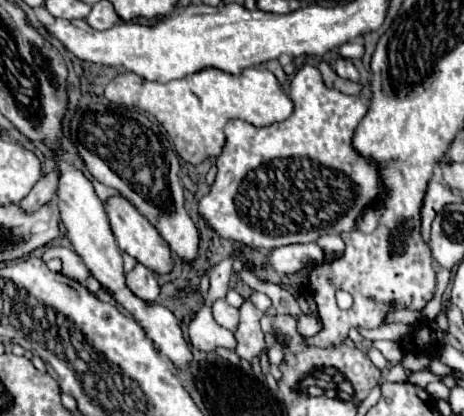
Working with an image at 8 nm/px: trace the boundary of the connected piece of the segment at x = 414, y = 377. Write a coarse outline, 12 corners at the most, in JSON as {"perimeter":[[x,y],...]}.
{"perimeter":[[429,371],[411,373],[409,381],[425,387],[429,381],[441,381],[441,377]]}

